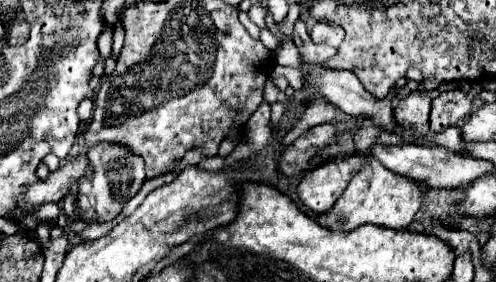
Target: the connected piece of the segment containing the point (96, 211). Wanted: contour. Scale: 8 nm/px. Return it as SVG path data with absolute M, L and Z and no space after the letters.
M99 144L91 148L89 162L93 166L93 178L91 180L85 178L83 182L79 182L77 214L79 214L79 220L83 222L109 222L121 214L125 202L129 202L143 186L145 164L143 160L139 160L139 156L113 144Z

